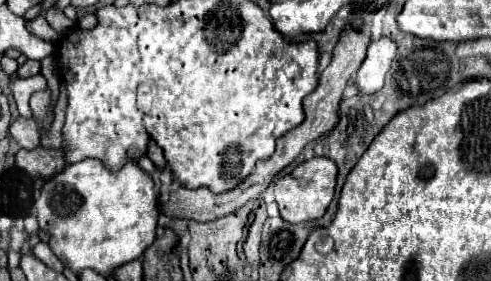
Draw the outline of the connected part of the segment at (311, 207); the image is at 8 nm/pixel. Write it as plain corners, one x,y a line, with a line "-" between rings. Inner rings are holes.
312,157
310,161
304,161
296,169
292,169
292,173
278,179
274,183
274,195
276,195
276,203
282,219
290,223
320,219
326,213
328,205
332,203
336,175
338,175
338,167
334,161
330,161
328,157

